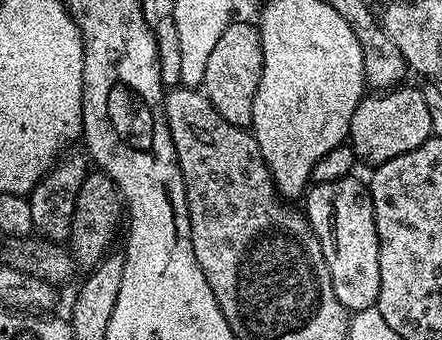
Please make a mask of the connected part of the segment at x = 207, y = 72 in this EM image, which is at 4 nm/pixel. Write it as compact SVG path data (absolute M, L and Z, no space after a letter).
M232 21L220 41L212 48L208 57L208 69L204 69L201 90L206 100L228 121L237 127L249 128L252 121L252 105L256 97L256 89L260 85L260 77L264 69L264 53L262 38L253 22L238 23Z

